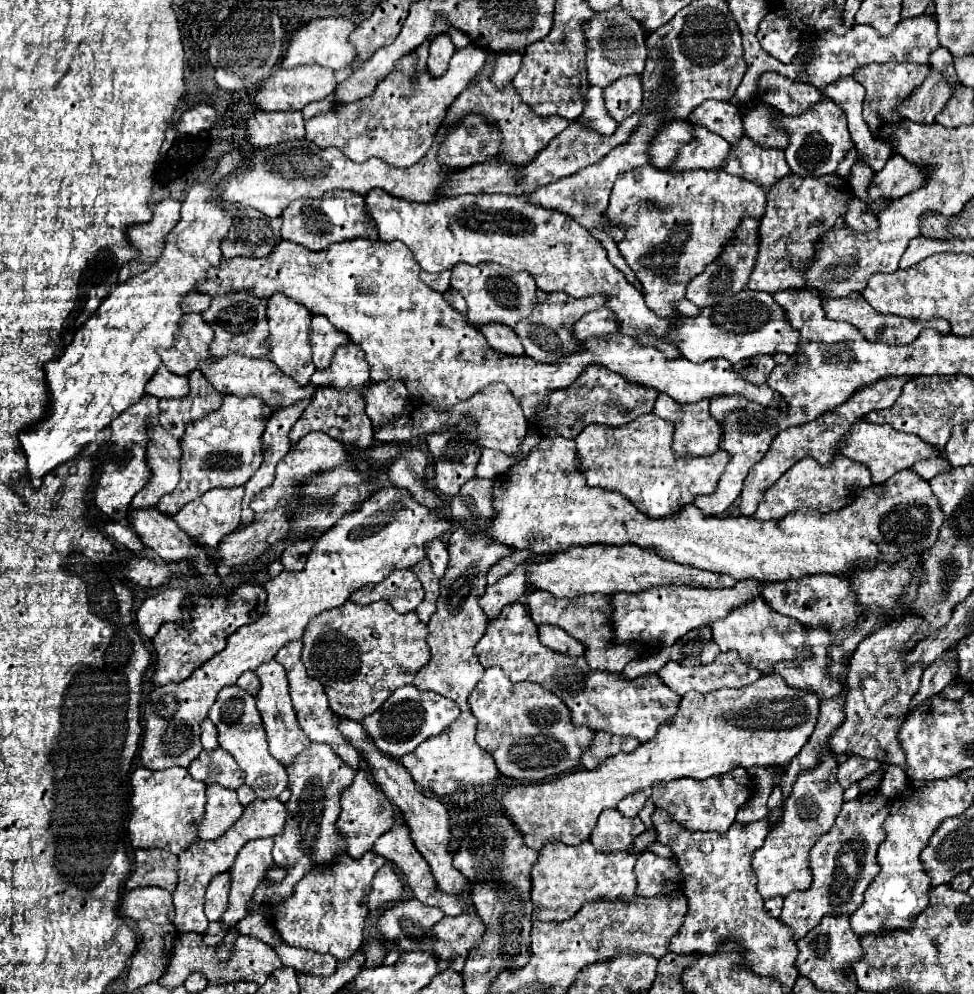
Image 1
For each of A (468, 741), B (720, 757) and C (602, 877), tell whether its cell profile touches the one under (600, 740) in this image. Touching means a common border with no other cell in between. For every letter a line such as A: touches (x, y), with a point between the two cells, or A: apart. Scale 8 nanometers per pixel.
A: apart
B: touches (607, 759)
C: apart

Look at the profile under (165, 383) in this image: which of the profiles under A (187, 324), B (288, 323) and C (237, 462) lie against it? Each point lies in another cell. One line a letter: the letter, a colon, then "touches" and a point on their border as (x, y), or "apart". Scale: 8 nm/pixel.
A: touches (173, 372)
B: apart
C: apart

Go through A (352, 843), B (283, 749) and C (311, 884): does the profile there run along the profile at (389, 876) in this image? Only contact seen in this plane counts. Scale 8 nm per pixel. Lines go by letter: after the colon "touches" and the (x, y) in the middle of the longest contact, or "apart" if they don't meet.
A: apart
B: apart
C: touches (371, 888)

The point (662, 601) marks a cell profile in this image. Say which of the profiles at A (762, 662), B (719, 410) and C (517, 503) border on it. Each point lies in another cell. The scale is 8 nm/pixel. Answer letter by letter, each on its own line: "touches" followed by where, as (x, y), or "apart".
A: touches (735, 608)
B: apart
C: touches (751, 579)

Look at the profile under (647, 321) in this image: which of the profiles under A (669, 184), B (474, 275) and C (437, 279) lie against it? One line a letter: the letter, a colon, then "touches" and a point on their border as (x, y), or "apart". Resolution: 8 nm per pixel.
A: touches (653, 310)
B: touches (501, 266)
C: touches (435, 272)

